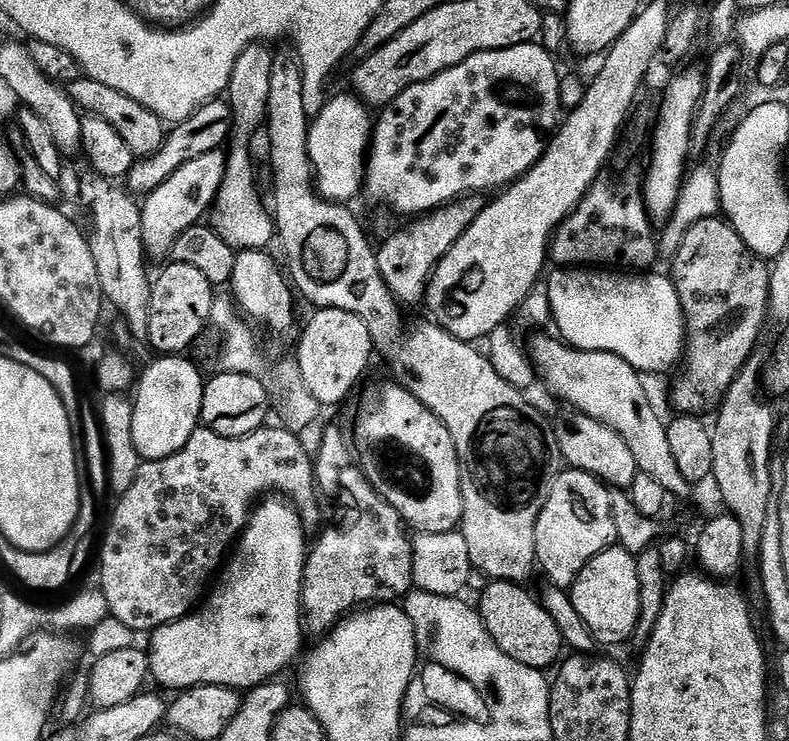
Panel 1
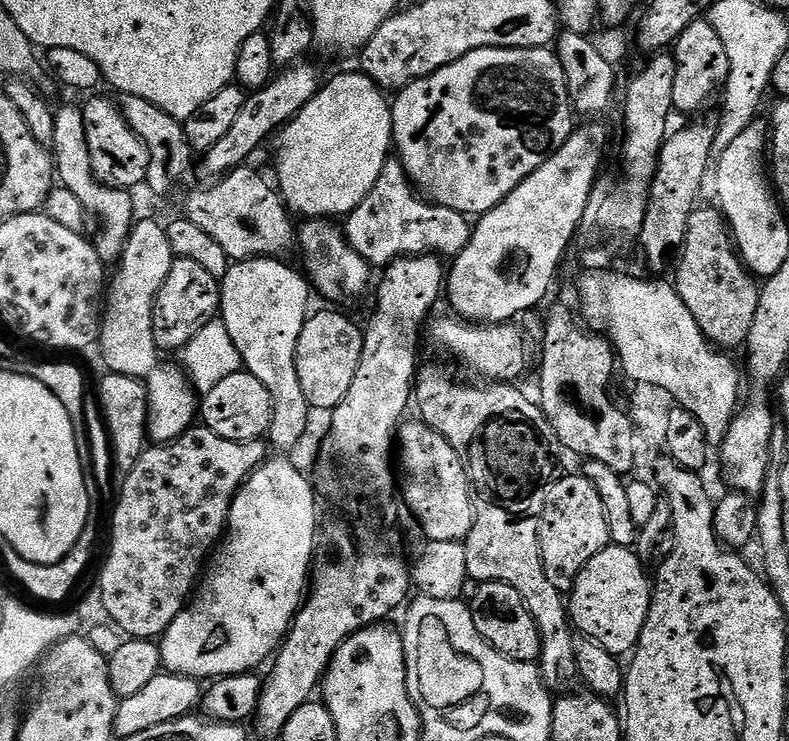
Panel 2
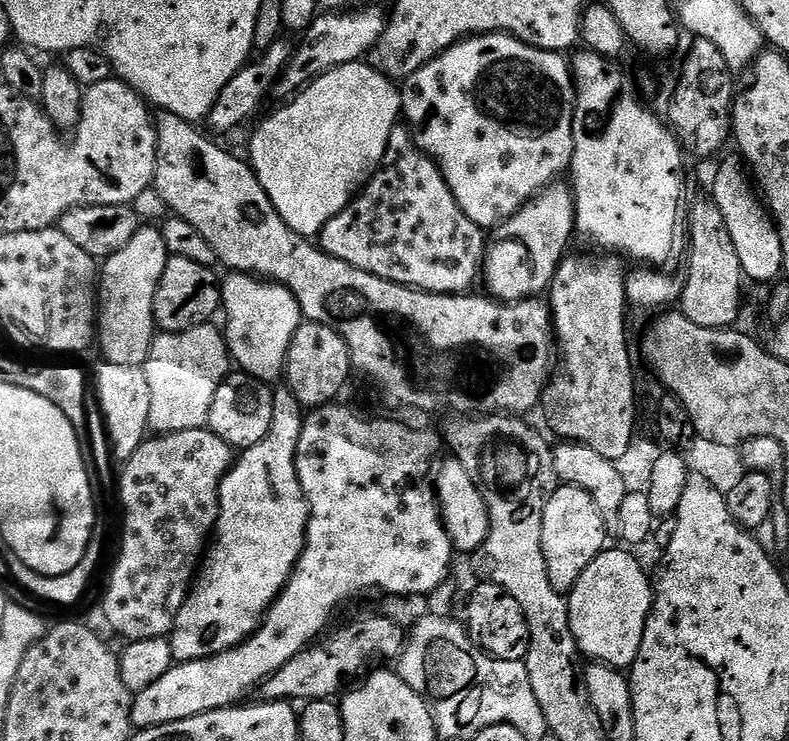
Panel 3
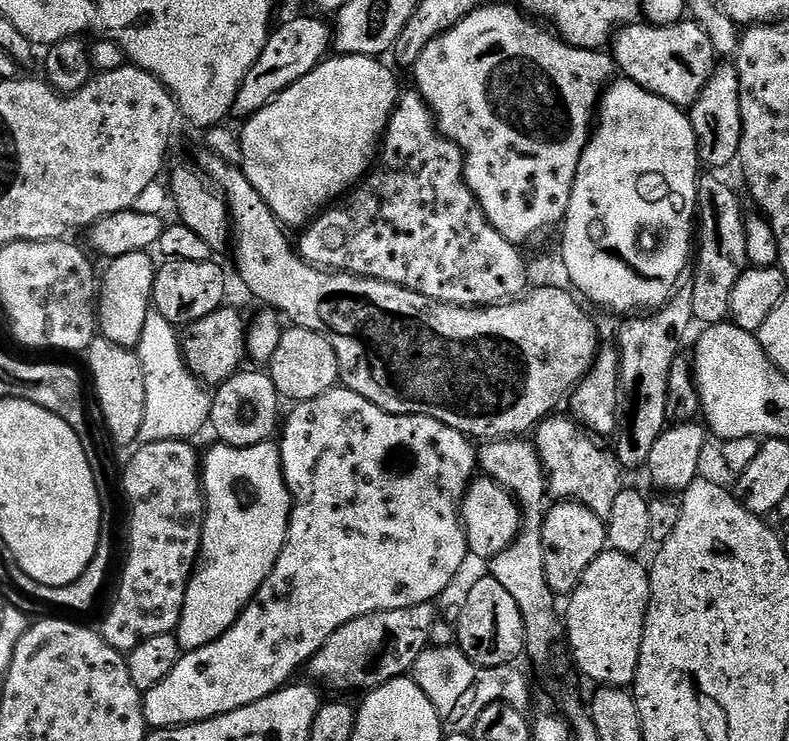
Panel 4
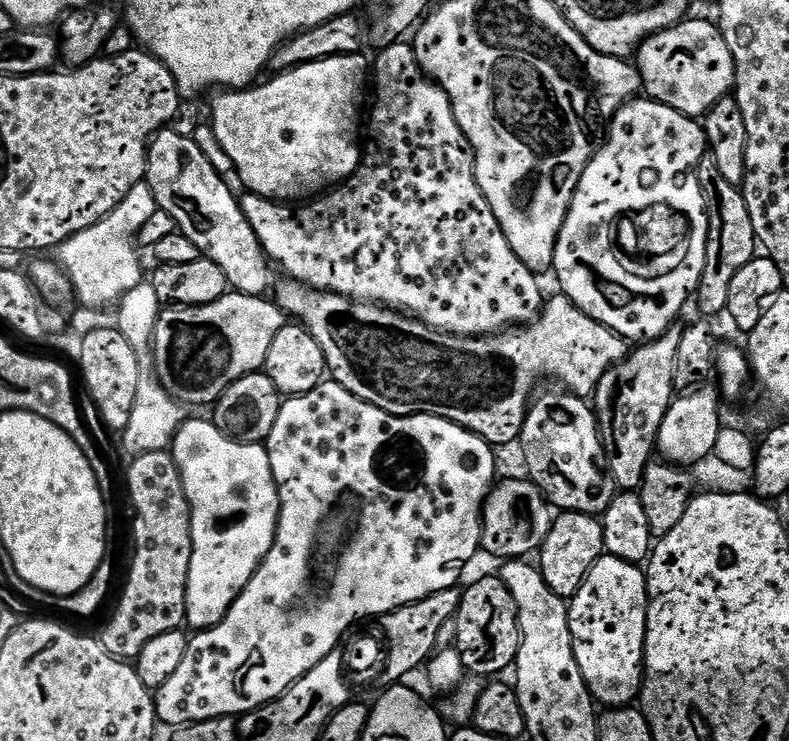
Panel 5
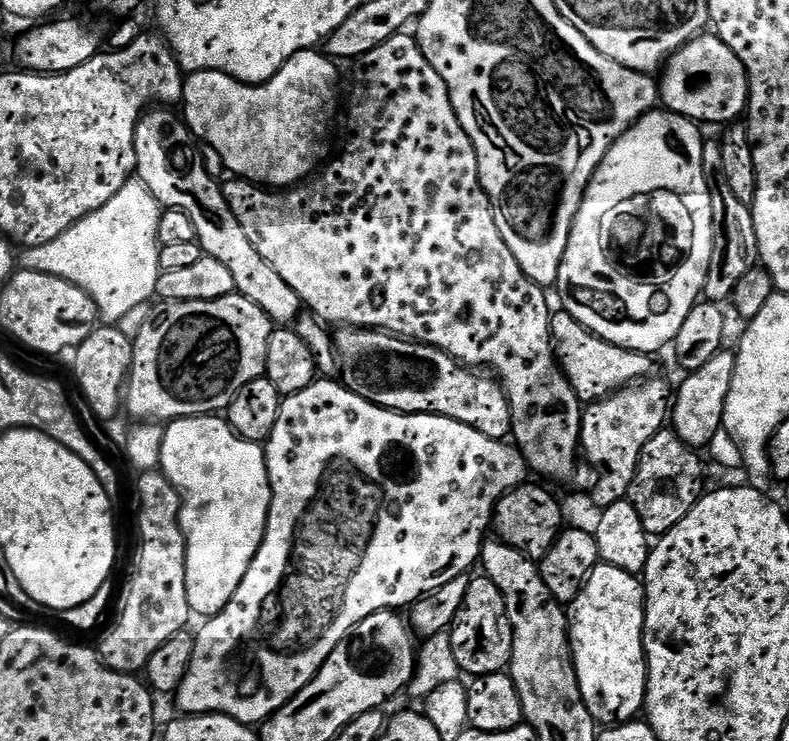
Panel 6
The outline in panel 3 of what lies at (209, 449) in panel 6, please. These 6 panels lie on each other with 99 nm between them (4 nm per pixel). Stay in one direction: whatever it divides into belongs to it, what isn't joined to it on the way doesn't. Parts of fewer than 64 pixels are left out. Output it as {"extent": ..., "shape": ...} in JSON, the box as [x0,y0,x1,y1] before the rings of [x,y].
{"extent":[170,386,308,661],"shape":[[[280,386],[280,389],[277,387],[274,395],[276,401],[274,402],[274,418],[270,426],[270,434],[266,434],[266,438],[262,442],[243,449],[239,453],[238,459],[233,463],[232,469],[224,476],[224,480],[220,484],[220,516],[216,520],[214,529],[216,537],[211,541],[210,547],[199,565],[198,575],[195,577],[186,602],[182,606],[170,633],[173,661],[205,660],[214,654],[222,654],[226,650],[237,648],[242,641],[254,635],[259,630],[260,625],[264,623],[269,609],[280,596],[282,589],[288,585],[288,579],[292,577],[292,572],[296,569],[296,564],[300,560],[300,555],[304,549],[304,535],[308,530],[308,498],[304,494],[304,488],[296,473],[296,451],[298,450],[298,438],[302,434],[306,412],[298,402],[298,398],[287,386]]]}

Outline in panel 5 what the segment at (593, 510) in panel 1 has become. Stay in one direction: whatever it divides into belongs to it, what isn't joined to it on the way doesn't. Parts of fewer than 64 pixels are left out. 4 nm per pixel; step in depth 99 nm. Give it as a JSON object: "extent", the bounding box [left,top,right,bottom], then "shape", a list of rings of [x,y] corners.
{"extent":[538,512,605,598],"shape":[[[560,512],[553,519],[550,534],[546,534],[544,545],[538,553],[538,567],[546,586],[554,594],[571,598],[582,586],[586,574],[605,555],[604,525],[597,517],[587,516],[581,512]]]}

